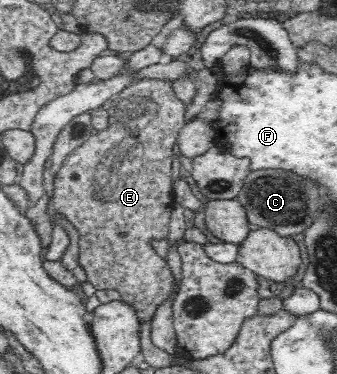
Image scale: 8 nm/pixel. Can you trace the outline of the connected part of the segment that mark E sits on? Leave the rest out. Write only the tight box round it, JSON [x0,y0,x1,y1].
[49,78,187,324]

